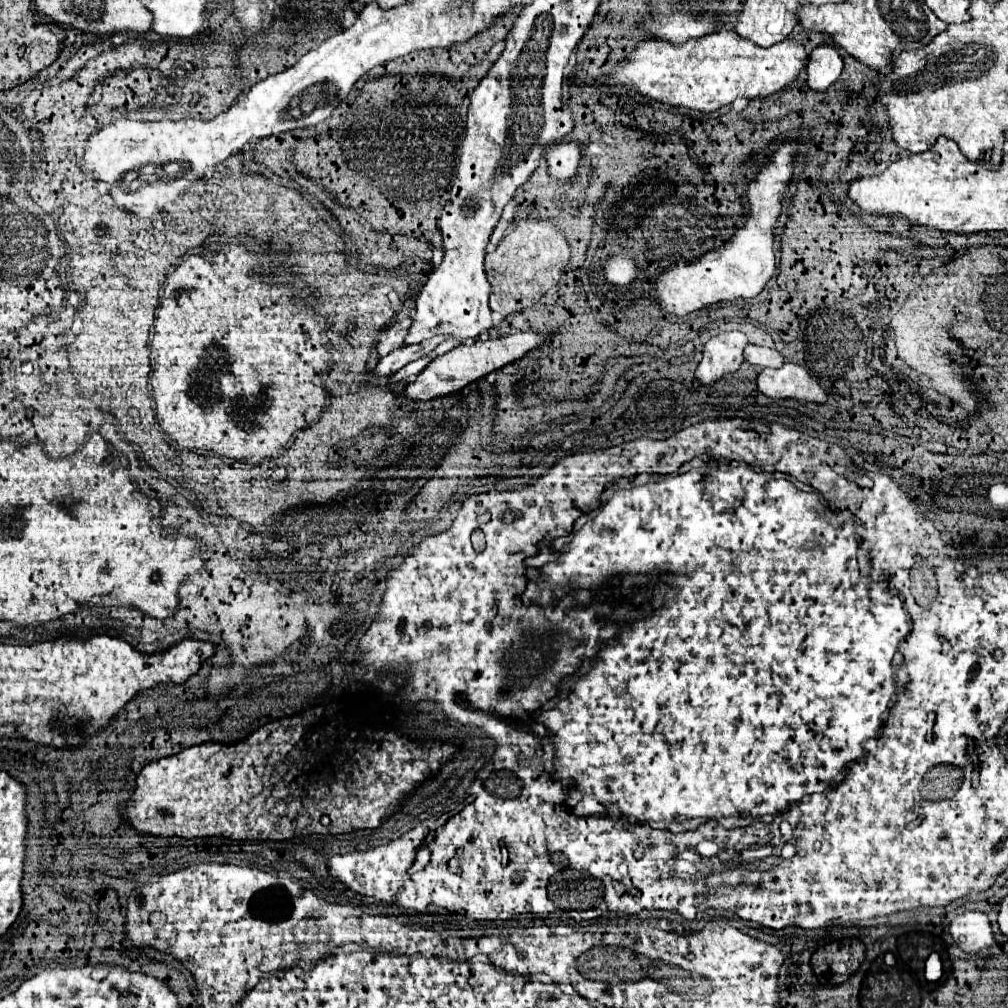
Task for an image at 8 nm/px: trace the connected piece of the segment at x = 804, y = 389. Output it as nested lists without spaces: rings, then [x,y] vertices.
[[[783,363],[777,369],[763,369],[757,377],[759,391],[773,399],[805,399],[815,403],[825,403],[827,393],[821,385],[807,373],[805,367],[797,363]]]

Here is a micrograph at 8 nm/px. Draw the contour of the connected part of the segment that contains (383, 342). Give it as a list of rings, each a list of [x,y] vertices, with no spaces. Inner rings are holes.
[[[403,319],[387,329],[383,329],[383,333],[379,335],[379,341],[377,341],[377,351],[379,351],[379,357],[387,355],[389,351],[397,349],[403,345],[407,333],[409,333],[409,327],[411,327],[411,319]]]

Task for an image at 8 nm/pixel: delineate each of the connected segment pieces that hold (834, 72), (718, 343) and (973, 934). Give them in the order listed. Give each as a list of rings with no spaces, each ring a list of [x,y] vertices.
[[[819,45],[811,51],[811,59],[807,65],[807,85],[813,91],[827,91],[841,75],[843,61],[839,53],[829,45]]]
[[[725,331],[711,337],[705,343],[703,359],[697,367],[695,377],[703,385],[711,385],[721,379],[725,373],[733,373],[743,363],[743,349],[747,345],[747,337],[741,331]]]
[[[965,911],[965,913],[955,915],[951,925],[949,925],[949,933],[965,953],[979,953],[983,947],[993,945],[993,931],[991,931],[989,917],[981,911]]]

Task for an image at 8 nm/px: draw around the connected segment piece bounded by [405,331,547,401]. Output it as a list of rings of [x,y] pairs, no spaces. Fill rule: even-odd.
[[[529,331],[529,333],[513,333],[513,335],[505,335],[505,337],[497,337],[497,339],[475,339],[473,345],[459,345],[451,351],[447,351],[445,355],[433,359],[427,369],[423,369],[415,379],[409,381],[409,385],[405,387],[405,395],[417,401],[429,401],[433,397],[441,397],[441,395],[449,395],[455,393],[463,387],[467,387],[469,383],[485,377],[491,371],[497,371],[517,359],[521,359],[527,351],[537,349],[539,345],[543,345],[547,341],[547,335]]]

